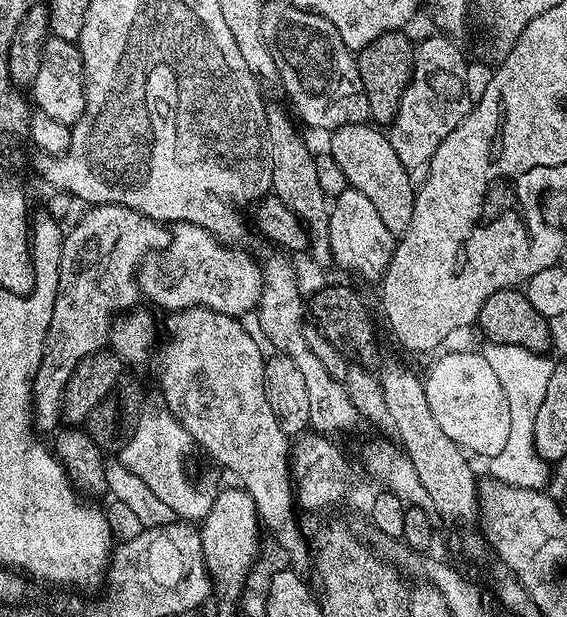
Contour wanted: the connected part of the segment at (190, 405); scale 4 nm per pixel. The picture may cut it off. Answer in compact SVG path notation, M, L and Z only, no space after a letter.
M207 307L175 310L166 318L169 319L163 322L163 328L169 332L169 343L161 354L161 394L165 397L162 398L164 405L181 421L190 439L200 449L202 446L219 465L226 466L241 481L238 483L248 489L250 496L257 501L257 513L262 519L281 522L277 526L277 538L294 562L290 563L297 568L308 567L311 550L305 547L301 530L293 519L295 489L290 471L291 438L281 427L265 391L267 358L261 355L262 343L257 343L245 331L244 321L231 315L221 315Z

